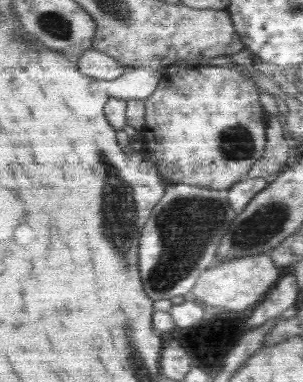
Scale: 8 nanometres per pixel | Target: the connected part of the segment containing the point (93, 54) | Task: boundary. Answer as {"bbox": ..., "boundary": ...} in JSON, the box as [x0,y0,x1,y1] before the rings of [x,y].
{"bbox":[72,47,125,80],"boundary":[[[93,47],[72,58],[80,66],[80,70],[85,76],[93,77],[95,80],[115,80],[125,70],[120,61]]]}

